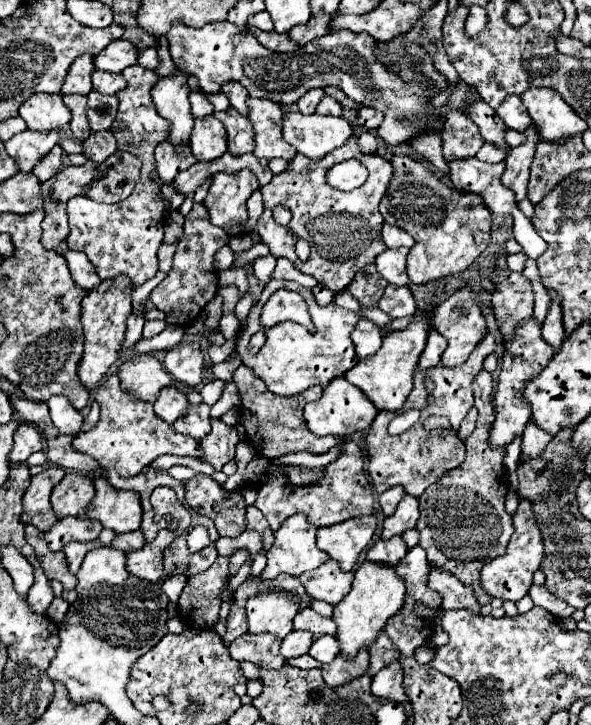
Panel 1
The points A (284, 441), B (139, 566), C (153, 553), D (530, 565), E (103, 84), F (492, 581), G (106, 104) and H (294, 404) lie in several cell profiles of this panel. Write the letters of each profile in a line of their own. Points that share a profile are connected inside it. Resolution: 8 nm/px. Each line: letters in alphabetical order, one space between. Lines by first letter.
A H
B C
D F
E
G

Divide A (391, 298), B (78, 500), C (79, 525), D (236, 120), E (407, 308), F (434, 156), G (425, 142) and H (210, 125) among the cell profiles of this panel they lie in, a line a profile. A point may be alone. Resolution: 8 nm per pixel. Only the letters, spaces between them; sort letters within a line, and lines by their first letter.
A E
B
C
D
F G
H

